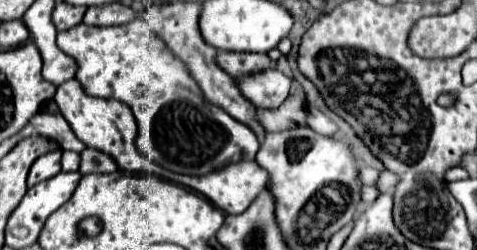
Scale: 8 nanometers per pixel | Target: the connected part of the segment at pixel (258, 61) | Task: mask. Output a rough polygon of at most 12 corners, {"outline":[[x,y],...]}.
{"outline":[[218,51],[216,63],[232,77],[274,67],[266,53]]}

